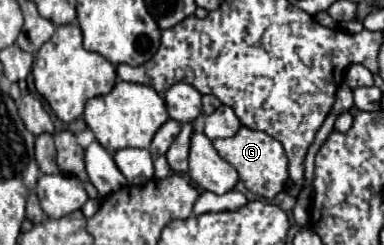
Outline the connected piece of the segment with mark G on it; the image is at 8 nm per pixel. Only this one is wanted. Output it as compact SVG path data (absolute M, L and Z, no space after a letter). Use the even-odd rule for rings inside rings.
M241 128L237 136L225 138L225 140L215 140L213 146L219 152L219 156L223 160L227 160L239 172L239 180L253 194L257 194L265 200L273 200L285 188L285 184L289 180L289 168L287 168L289 160L283 150L283 144L277 142L275 138L271 138L269 134L251 130L251 128Z

